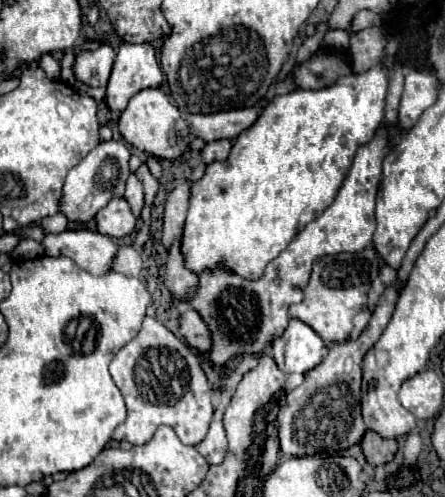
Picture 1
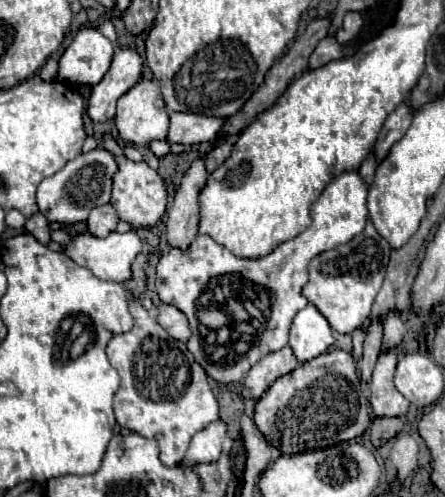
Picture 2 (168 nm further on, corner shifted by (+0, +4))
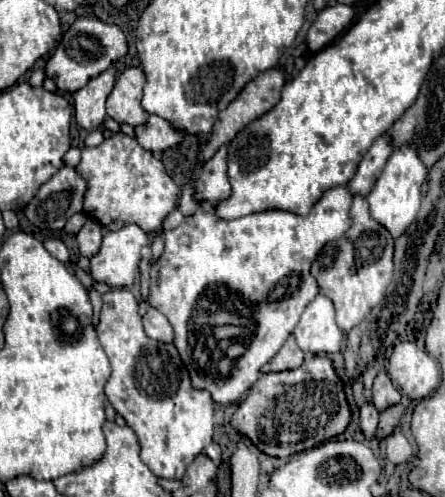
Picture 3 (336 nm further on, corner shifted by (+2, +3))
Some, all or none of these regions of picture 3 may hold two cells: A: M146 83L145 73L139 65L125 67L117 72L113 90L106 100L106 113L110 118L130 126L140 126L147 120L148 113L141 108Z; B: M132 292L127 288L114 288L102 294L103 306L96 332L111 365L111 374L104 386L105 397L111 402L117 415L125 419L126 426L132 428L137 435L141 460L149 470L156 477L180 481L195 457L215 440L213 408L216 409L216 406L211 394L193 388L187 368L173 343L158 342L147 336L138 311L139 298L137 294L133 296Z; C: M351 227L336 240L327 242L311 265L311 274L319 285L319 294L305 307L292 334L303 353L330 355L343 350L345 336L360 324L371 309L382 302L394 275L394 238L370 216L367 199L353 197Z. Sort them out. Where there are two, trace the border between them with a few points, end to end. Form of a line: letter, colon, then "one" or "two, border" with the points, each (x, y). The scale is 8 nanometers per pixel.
A: one
B: one
C: two, border (319, 293), (324, 294), (332, 302), (336, 324), (346, 334)

